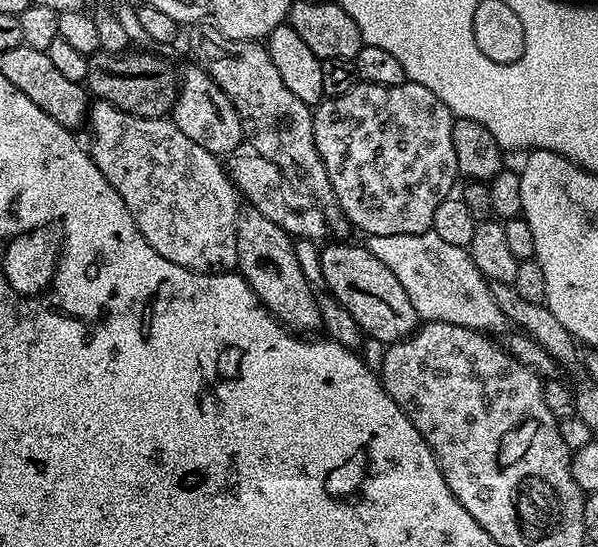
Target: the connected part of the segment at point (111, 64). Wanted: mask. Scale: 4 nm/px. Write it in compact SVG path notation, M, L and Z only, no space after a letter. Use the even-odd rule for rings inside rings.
M99 49L88 58L88 77L84 87L95 100L108 101L124 113L145 119L160 119L173 108L179 82L179 72L174 71L173 65L165 63L160 56L150 51L127 49L110 53ZM152 75L164 77L150 79Z

